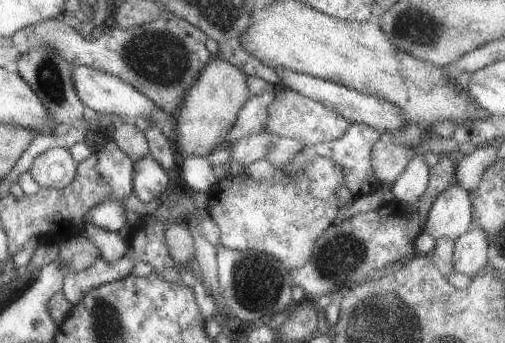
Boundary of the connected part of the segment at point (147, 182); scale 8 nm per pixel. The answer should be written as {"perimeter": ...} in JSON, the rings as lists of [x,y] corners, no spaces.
{"perimeter":[[[149,155],[134,164],[132,193],[145,203],[161,197],[171,183],[168,171]]]}

